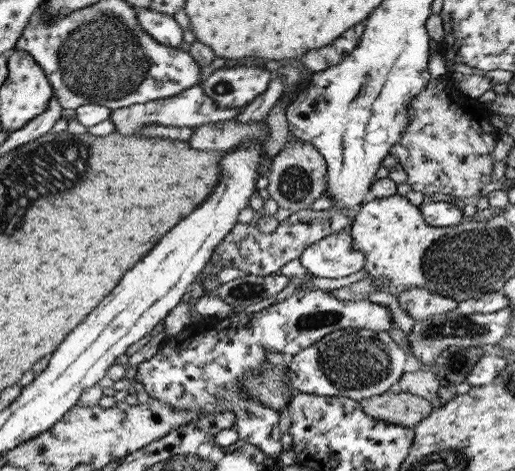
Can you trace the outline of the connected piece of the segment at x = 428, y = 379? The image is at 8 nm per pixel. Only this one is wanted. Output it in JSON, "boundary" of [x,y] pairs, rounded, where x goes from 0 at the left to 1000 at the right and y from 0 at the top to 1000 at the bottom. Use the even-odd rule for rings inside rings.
{"boundary":[[[825,783],[806,790],[786,788],[779,800],[773,811],[779,830],[833,849],[843,868],[856,862],[854,813],[839,788]]]}

